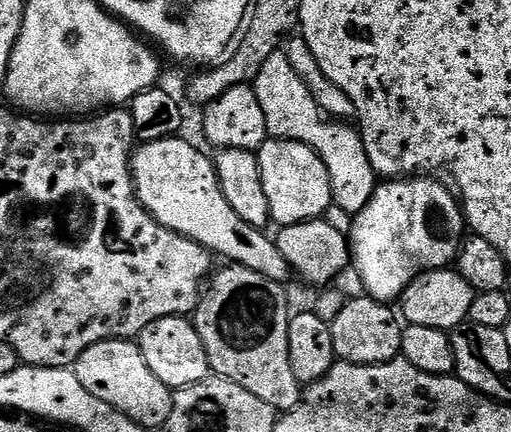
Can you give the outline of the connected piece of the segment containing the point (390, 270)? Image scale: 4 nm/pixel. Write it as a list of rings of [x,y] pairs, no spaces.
[[[411,176],[383,181],[375,185],[372,200],[368,200],[366,207],[353,215],[354,227],[348,230],[352,266],[358,269],[358,278],[366,289],[363,291],[377,302],[390,304],[393,298],[394,301],[401,299],[403,292],[423,274],[447,269],[458,257],[468,230],[466,219],[462,217],[455,191],[445,181],[436,179],[434,176]]]

